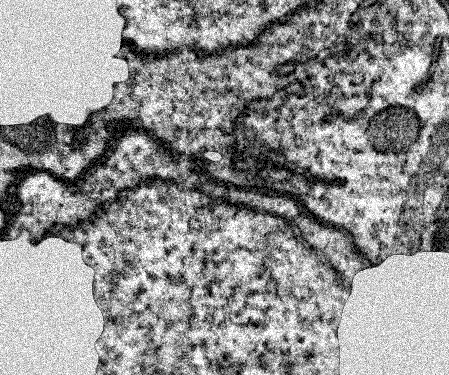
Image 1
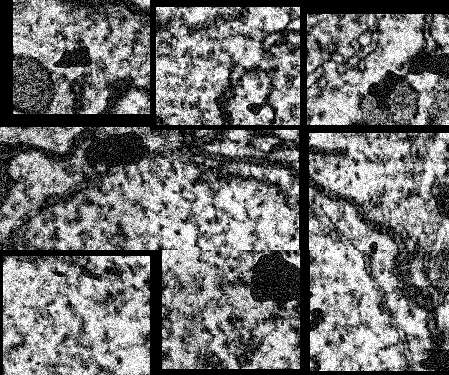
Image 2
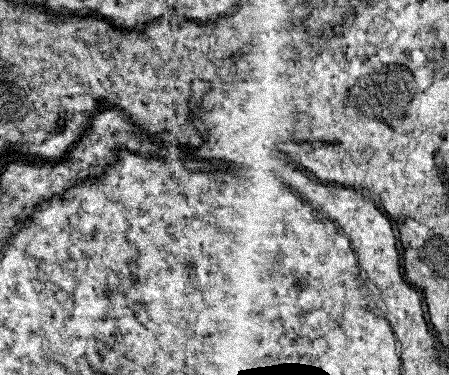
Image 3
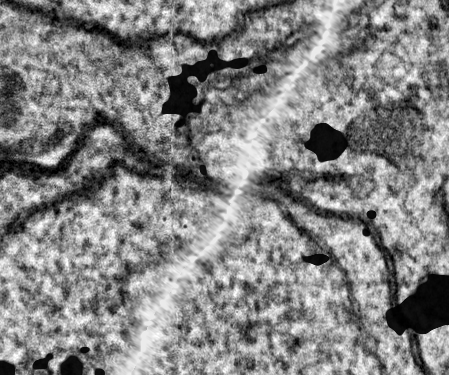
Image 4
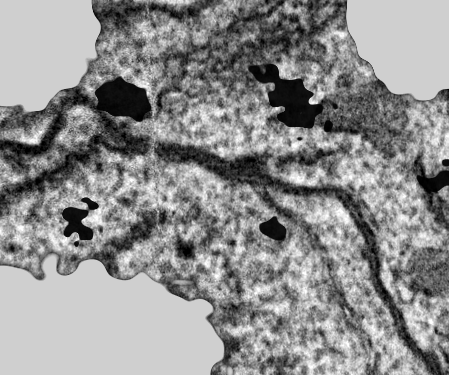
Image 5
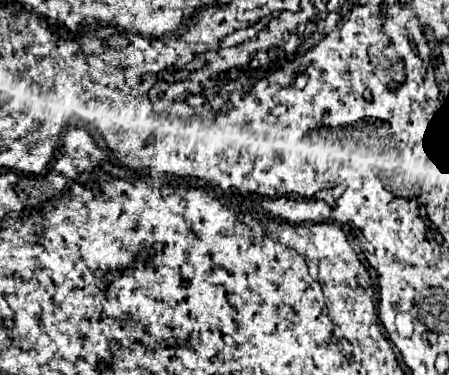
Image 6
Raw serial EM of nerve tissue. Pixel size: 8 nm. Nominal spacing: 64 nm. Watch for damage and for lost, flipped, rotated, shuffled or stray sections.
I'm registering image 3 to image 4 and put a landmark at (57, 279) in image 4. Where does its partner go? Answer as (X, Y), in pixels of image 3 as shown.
(68, 267)

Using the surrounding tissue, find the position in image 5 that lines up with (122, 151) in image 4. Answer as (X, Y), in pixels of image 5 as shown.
(104, 127)

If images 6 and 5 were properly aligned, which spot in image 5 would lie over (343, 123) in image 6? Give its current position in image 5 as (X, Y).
(358, 93)

